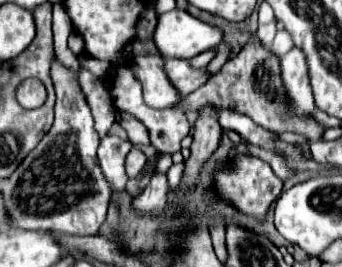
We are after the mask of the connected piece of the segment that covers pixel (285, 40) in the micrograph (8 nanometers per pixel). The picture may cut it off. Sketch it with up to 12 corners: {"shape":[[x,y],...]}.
{"shape":[[279,31],[271,53],[275,57],[285,55],[293,45],[285,31]]}

